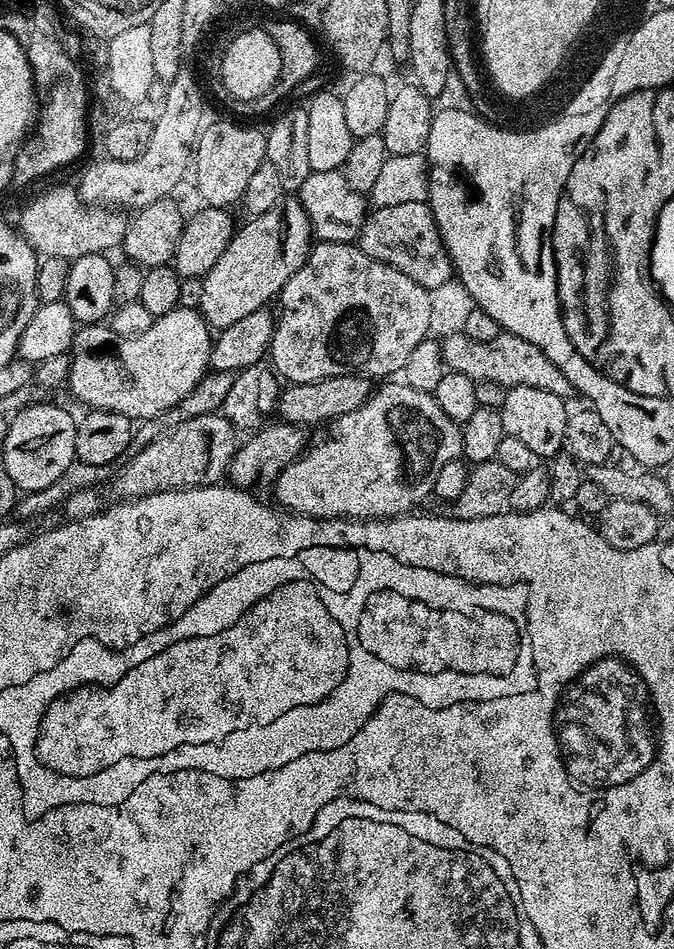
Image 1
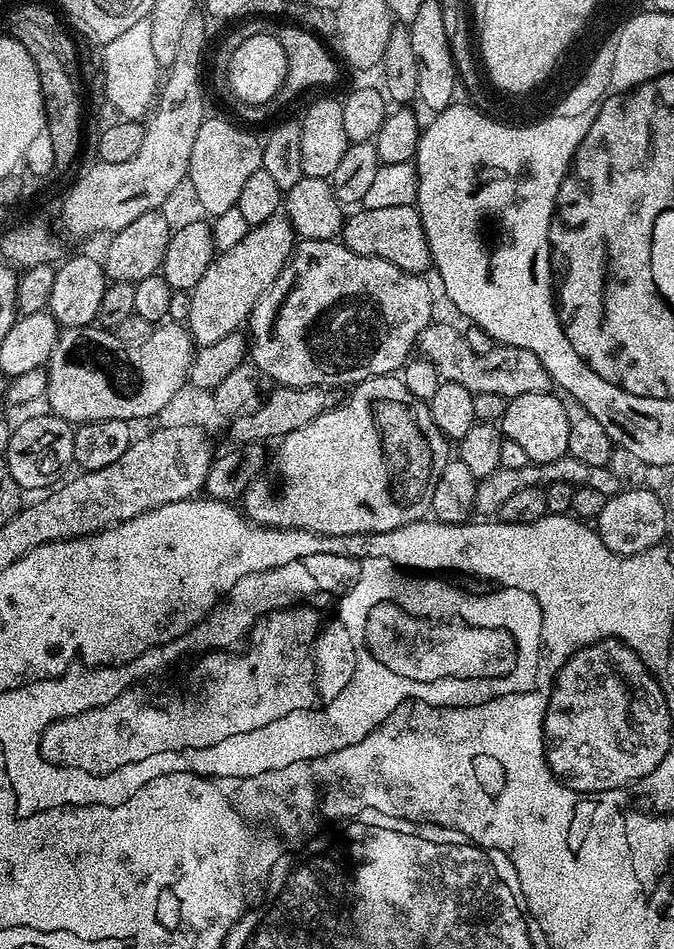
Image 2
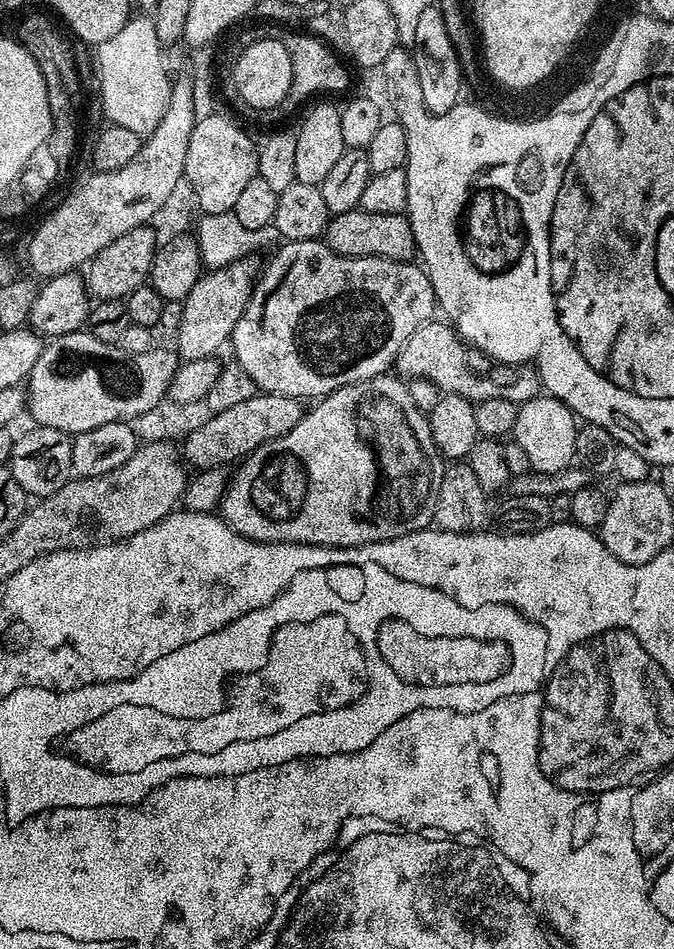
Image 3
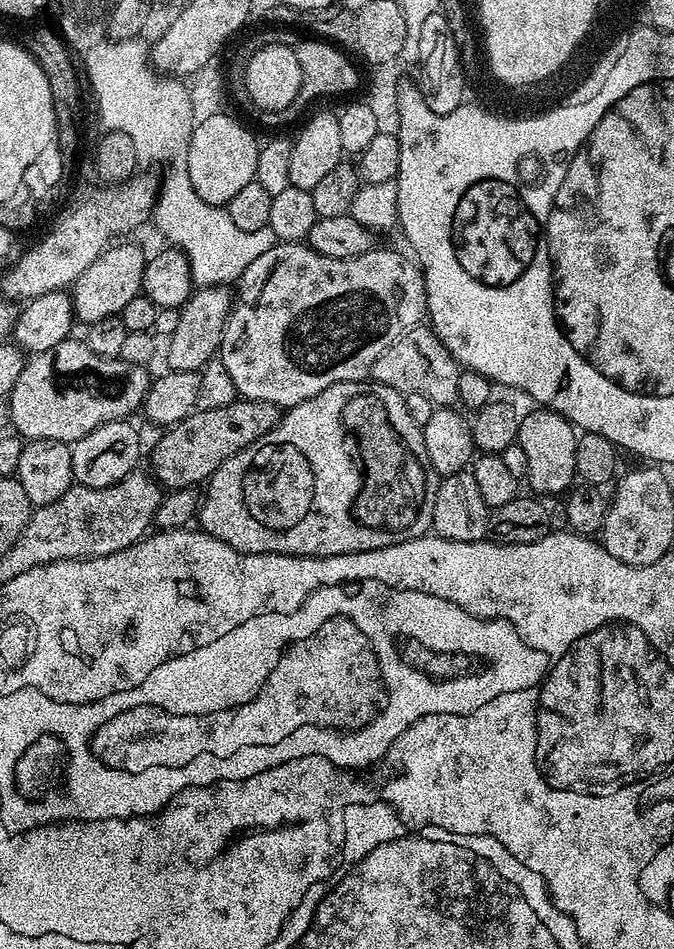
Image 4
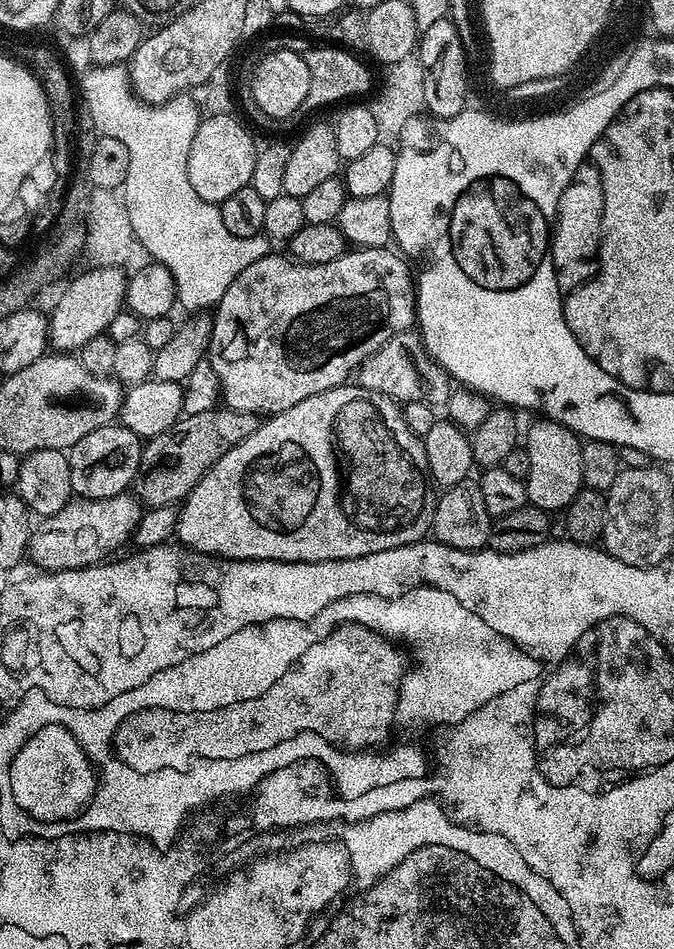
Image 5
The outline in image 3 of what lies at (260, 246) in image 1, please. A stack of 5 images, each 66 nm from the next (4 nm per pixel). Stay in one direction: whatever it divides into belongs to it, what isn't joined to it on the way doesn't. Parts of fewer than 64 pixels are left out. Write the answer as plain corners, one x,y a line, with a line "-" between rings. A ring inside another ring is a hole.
245,258
225,268
205,271
198,282
194,282
194,290
190,290
183,301
181,324
174,331
174,348
181,361
216,356
219,348
231,341
234,326
238,326
238,318
242,318
242,310
246,310
246,302
252,297
252,286
258,279
258,264
256,268
254,261

